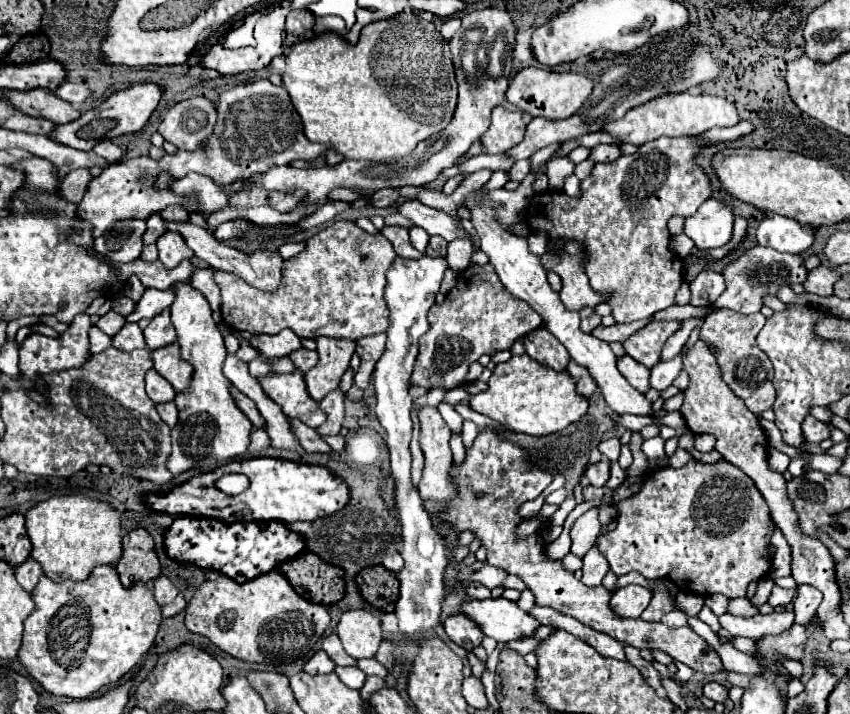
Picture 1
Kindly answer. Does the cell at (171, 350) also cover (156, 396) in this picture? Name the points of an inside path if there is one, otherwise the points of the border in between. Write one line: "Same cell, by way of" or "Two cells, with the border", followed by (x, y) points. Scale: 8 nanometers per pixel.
Two cells, with the border (153, 368), (177, 392)

